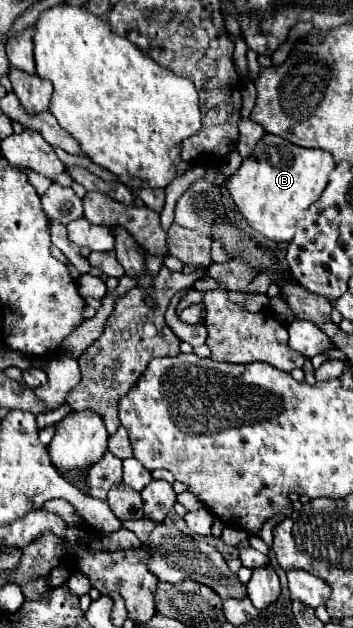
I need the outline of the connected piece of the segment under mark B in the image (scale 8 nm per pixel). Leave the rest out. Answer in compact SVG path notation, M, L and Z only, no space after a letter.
M265 133L251 155L245 157L241 167L227 179L225 187L255 231L271 241L291 241L297 221L305 209L319 199L333 169L335 161L327 151L297 147L283 137Z

